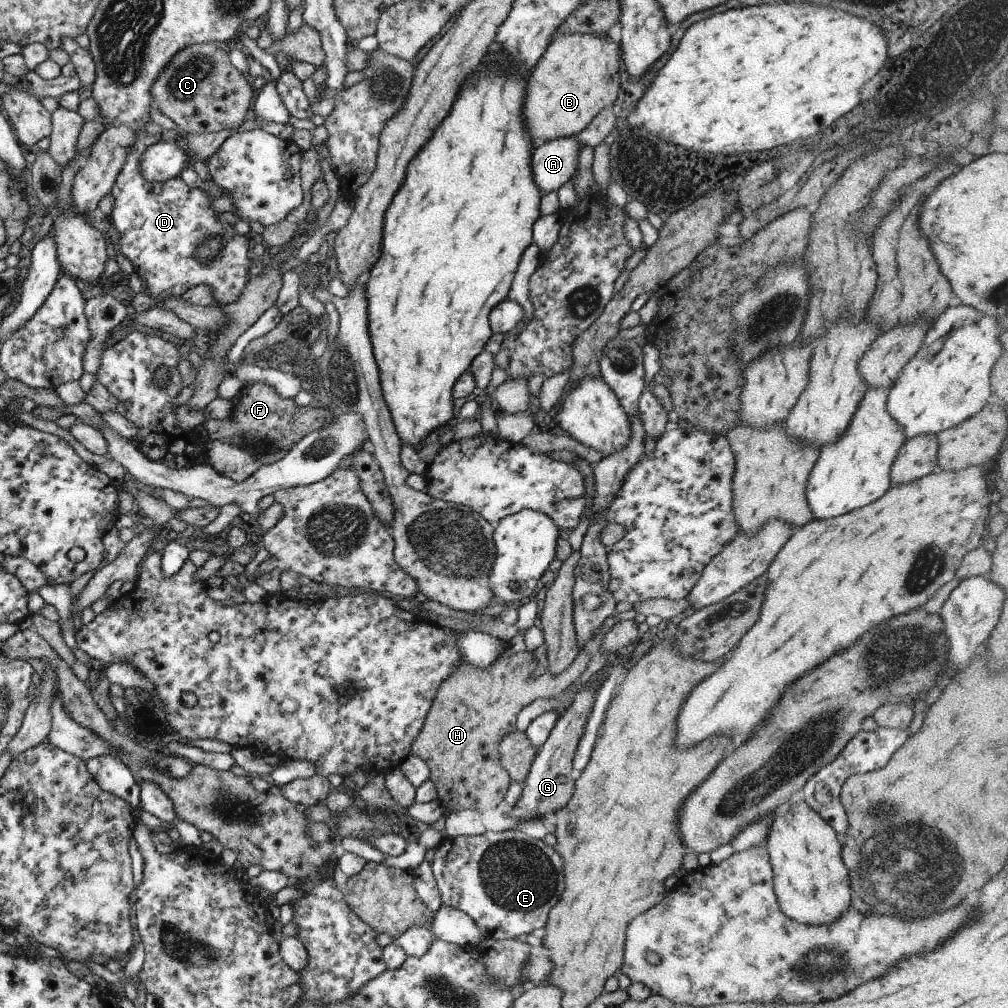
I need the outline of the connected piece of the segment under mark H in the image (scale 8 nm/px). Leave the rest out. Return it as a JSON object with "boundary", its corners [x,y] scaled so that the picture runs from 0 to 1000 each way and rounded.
{"boundary":[[[523,645],[517,649],[505,649],[505,661],[470,662],[460,655],[456,656],[448,669],[438,677],[420,721],[407,741],[407,749],[420,754],[425,760],[425,774],[432,779],[435,797],[440,807],[470,803],[481,809],[481,804],[490,804],[493,801],[507,778],[503,766],[496,760],[496,735],[504,727],[512,725],[512,710],[519,701],[533,692],[547,693],[555,690],[577,670],[582,659],[582,649],[575,646],[564,662],[556,669],[547,670],[542,666],[530,674],[527,673],[527,668],[532,664],[532,657],[529,649]]]}

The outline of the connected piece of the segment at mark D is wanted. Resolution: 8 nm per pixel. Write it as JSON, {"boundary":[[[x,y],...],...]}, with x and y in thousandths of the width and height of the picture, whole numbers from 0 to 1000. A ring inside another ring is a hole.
{"boundary":[[[137,144],[130,147],[115,176],[117,183],[109,189],[114,200],[108,217],[118,235],[116,238],[118,250],[132,263],[133,270],[145,281],[147,292],[154,301],[160,301],[166,293],[181,294],[194,283],[205,283],[210,288],[216,304],[231,301],[246,280],[248,235],[237,234],[231,223],[219,220],[215,210],[209,205],[209,194],[197,187],[188,187],[178,176],[159,181],[143,179],[139,171],[139,148]],[[215,236],[216,251],[205,262],[196,259],[194,247],[204,239]]]}

